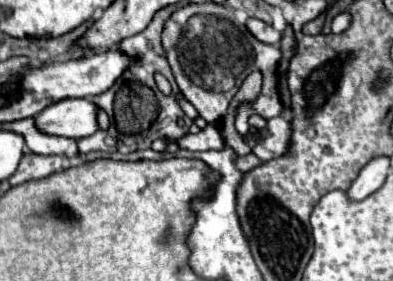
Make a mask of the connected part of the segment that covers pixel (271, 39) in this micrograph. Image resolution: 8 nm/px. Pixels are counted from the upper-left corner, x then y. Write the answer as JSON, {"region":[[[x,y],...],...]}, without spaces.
{"region":[[[249,19],[247,21],[247,29],[255,35],[255,39],[259,39],[261,43],[267,43],[267,45],[279,45],[279,39],[281,39],[281,33],[275,31],[271,25],[267,25],[265,21],[259,21],[259,19]]]}

